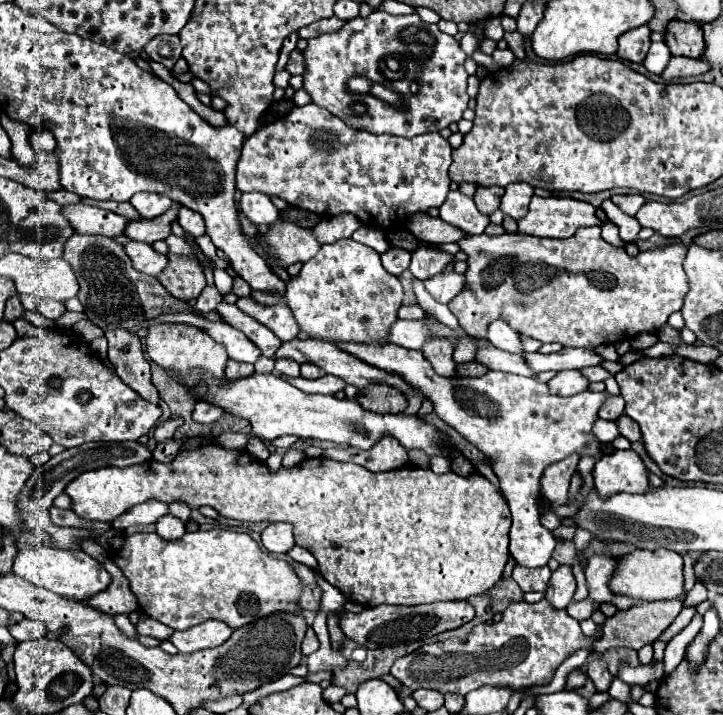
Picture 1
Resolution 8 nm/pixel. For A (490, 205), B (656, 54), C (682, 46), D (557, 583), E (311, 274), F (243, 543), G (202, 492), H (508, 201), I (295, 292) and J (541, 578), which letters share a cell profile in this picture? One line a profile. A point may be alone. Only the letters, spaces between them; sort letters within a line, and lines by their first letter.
A
B
C
D
E I
F
G
H
J

